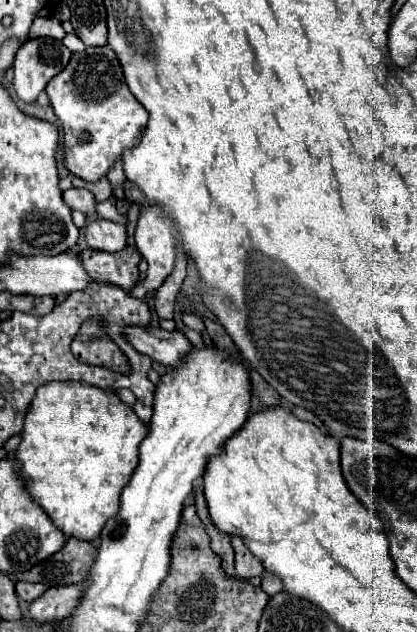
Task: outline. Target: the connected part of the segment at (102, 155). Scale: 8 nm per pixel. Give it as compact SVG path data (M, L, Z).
M109 45L103 47L85 47L81 53L73 53L69 65L47 85L47 95L55 109L55 115L61 121L65 133L65 163L67 169L85 181L99 181L109 173L109 169L123 157L125 151L133 149L139 143L139 137L147 125L147 111L139 105L125 83L123 67Z

